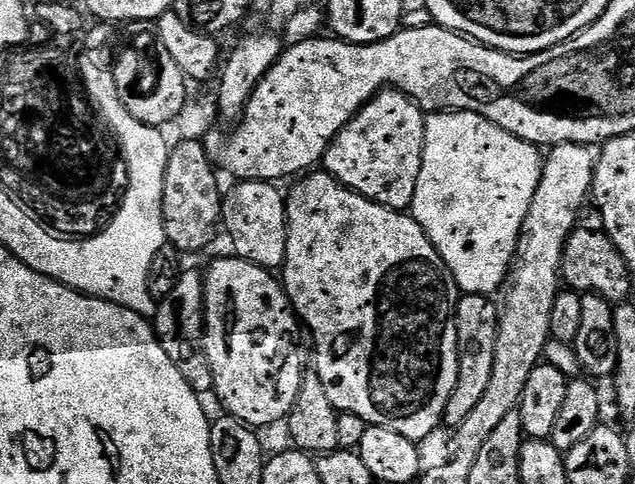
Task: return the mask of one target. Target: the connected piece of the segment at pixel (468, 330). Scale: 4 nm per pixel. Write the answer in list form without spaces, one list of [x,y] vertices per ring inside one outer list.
[[[465,294],[457,301],[457,312],[453,315],[453,321],[457,327],[459,378],[447,402],[443,421],[446,429],[449,427],[449,430],[455,430],[467,419],[467,414],[475,410],[475,406],[482,400],[487,385],[491,382],[491,370],[495,367],[495,342],[499,338],[498,307],[498,301],[489,296]]]

